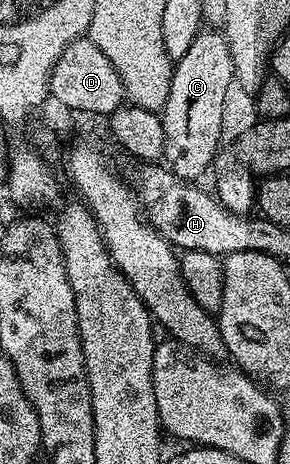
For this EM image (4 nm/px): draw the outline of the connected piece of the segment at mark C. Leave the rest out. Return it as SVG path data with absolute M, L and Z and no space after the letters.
M202 29L194 37L190 49L182 53L180 59L175 60L170 81L170 93L166 97L166 105L159 112L162 121L162 137L164 138L163 162L169 171L173 171L179 179L189 181L199 180L199 175L204 175L217 162L216 150L222 147L222 121L226 118L224 102L228 99L228 90L234 87L236 70L230 57L228 42L223 30L208 31Z

